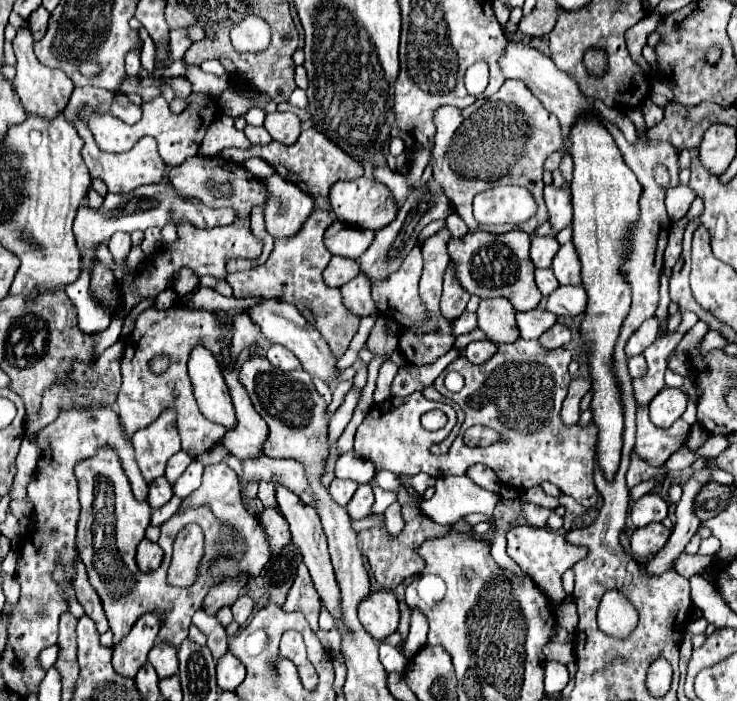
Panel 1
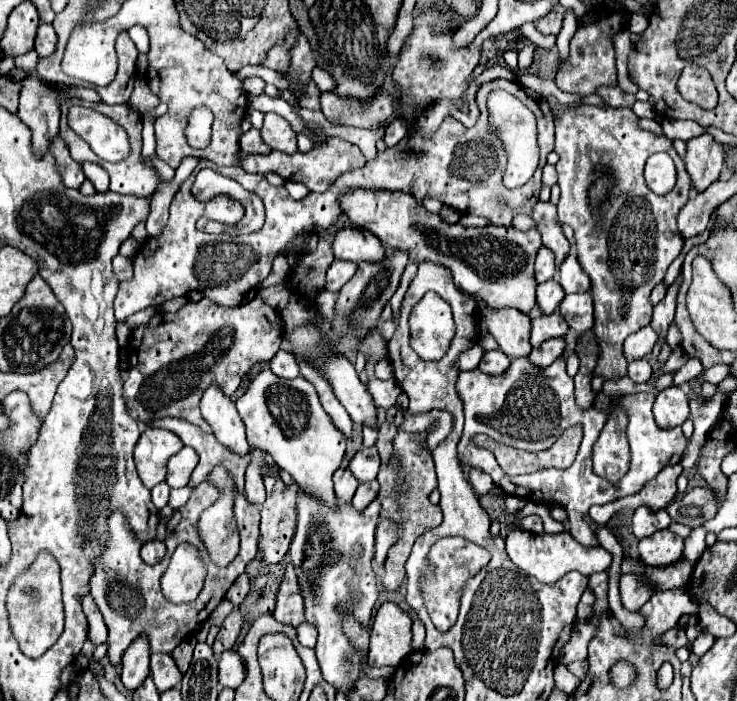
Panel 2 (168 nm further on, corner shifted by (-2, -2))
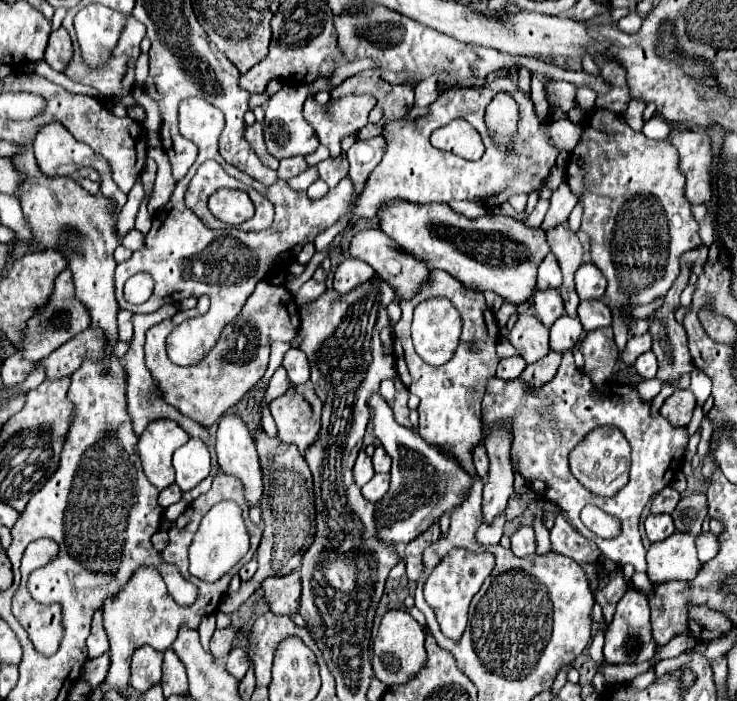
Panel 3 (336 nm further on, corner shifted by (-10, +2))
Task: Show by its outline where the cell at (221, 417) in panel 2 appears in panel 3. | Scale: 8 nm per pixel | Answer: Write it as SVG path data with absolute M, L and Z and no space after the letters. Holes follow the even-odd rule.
M224 416L222 418L222 422L218 426L218 434L216 434L216 458L218 458L218 468L222 474L234 476L242 482L244 500L248 502L248 506L250 508L256 506L262 496L262 470L260 470L254 440L252 440L246 424L238 416Z

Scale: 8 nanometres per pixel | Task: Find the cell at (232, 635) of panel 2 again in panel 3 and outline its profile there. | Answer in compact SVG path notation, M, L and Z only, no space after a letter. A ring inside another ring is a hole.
M224 628L224 630L216 630L214 638L210 640L210 652L216 660L226 660L228 652L232 650L232 640L234 640L234 630L232 628Z

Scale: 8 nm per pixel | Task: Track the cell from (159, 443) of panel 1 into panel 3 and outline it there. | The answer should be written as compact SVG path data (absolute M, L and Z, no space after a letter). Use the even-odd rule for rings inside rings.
M168 418L152 420L142 432L138 440L140 462L146 478L158 490L164 490L170 484L174 484L172 454L188 440L190 440L190 434L178 422Z

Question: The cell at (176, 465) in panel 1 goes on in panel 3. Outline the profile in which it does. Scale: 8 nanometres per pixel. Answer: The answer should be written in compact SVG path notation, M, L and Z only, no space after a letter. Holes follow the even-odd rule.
M190 438L188 444L174 452L176 484L182 492L192 490L210 474L210 454L200 438Z

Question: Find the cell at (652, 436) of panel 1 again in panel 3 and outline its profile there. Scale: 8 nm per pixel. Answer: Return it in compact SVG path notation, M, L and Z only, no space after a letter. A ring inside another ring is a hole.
M572 352L562 356L558 374L550 384L542 388L526 388L522 380L488 380L486 396L482 402L482 422L484 432L488 432L496 422L510 420L514 432L512 444L512 464L518 466L522 476L528 480L530 488L542 498L560 504L562 512L568 516L570 524L586 538L594 540L602 554L612 562L624 566L632 564L636 572L646 572L646 548L640 536L640 514L648 500L662 488L672 484L672 478L680 472L684 462L684 450L688 444L686 428L672 426L666 418L650 414L650 402L642 402L636 386L610 382L608 390L598 390L592 380L574 364ZM598 426L616 426L632 446L632 470L630 482L614 498L600 498L590 494L570 472L568 454L590 430ZM586 504L594 504L600 510L620 518L622 534L616 540L602 540L592 534L580 520L580 510Z

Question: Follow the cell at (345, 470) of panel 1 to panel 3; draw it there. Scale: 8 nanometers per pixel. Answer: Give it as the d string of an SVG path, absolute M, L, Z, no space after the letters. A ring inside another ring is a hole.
M382 446L376 448L376 452L372 456L372 462L374 462L376 472L390 472L390 456L386 454L386 450Z

